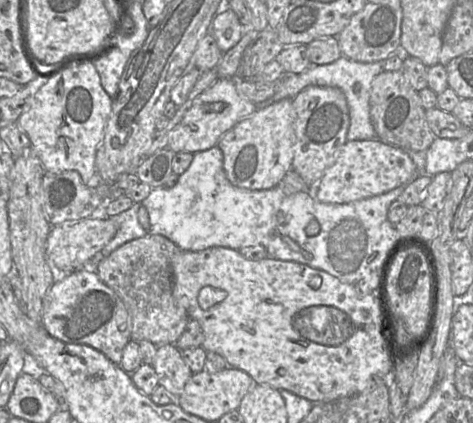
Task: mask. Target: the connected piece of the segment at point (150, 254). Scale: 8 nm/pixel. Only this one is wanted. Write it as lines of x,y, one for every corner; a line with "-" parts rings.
147,235
120,246
98,264
98,277
122,300
129,313
131,340
147,340
156,346
175,344
190,321
172,294
171,261
179,251
168,238

